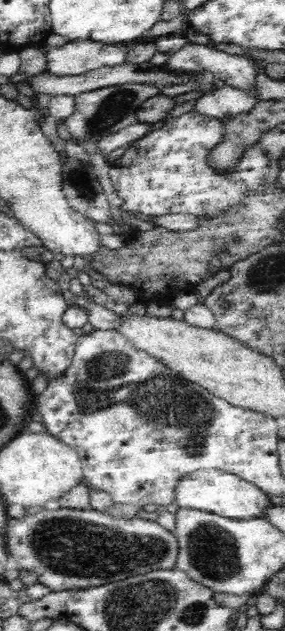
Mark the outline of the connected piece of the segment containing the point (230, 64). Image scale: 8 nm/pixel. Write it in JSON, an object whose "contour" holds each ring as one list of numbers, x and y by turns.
{"contour":[[189,40,169,56,164,66,171,71,197,75,210,72,218,83,233,86,248,94,257,75,249,58]]}

